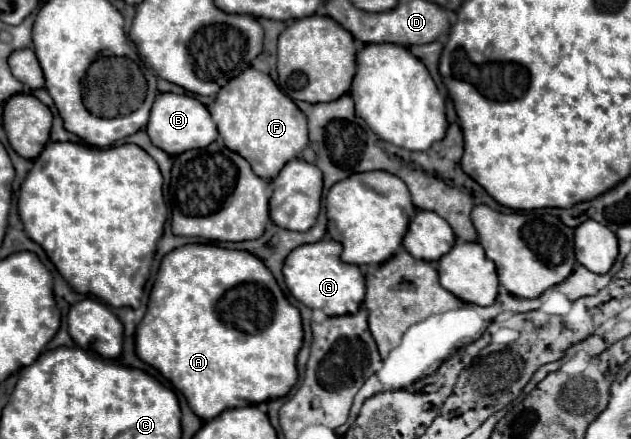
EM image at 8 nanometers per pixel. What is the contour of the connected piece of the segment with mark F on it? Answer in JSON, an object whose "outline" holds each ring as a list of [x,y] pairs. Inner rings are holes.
{"outline":[[[253,67],[245,69],[225,87],[221,87],[209,113],[217,125],[225,147],[245,157],[261,179],[277,177],[281,167],[287,161],[299,157],[309,143],[307,119],[301,109],[279,91],[279,87],[267,73],[261,73]]]}

